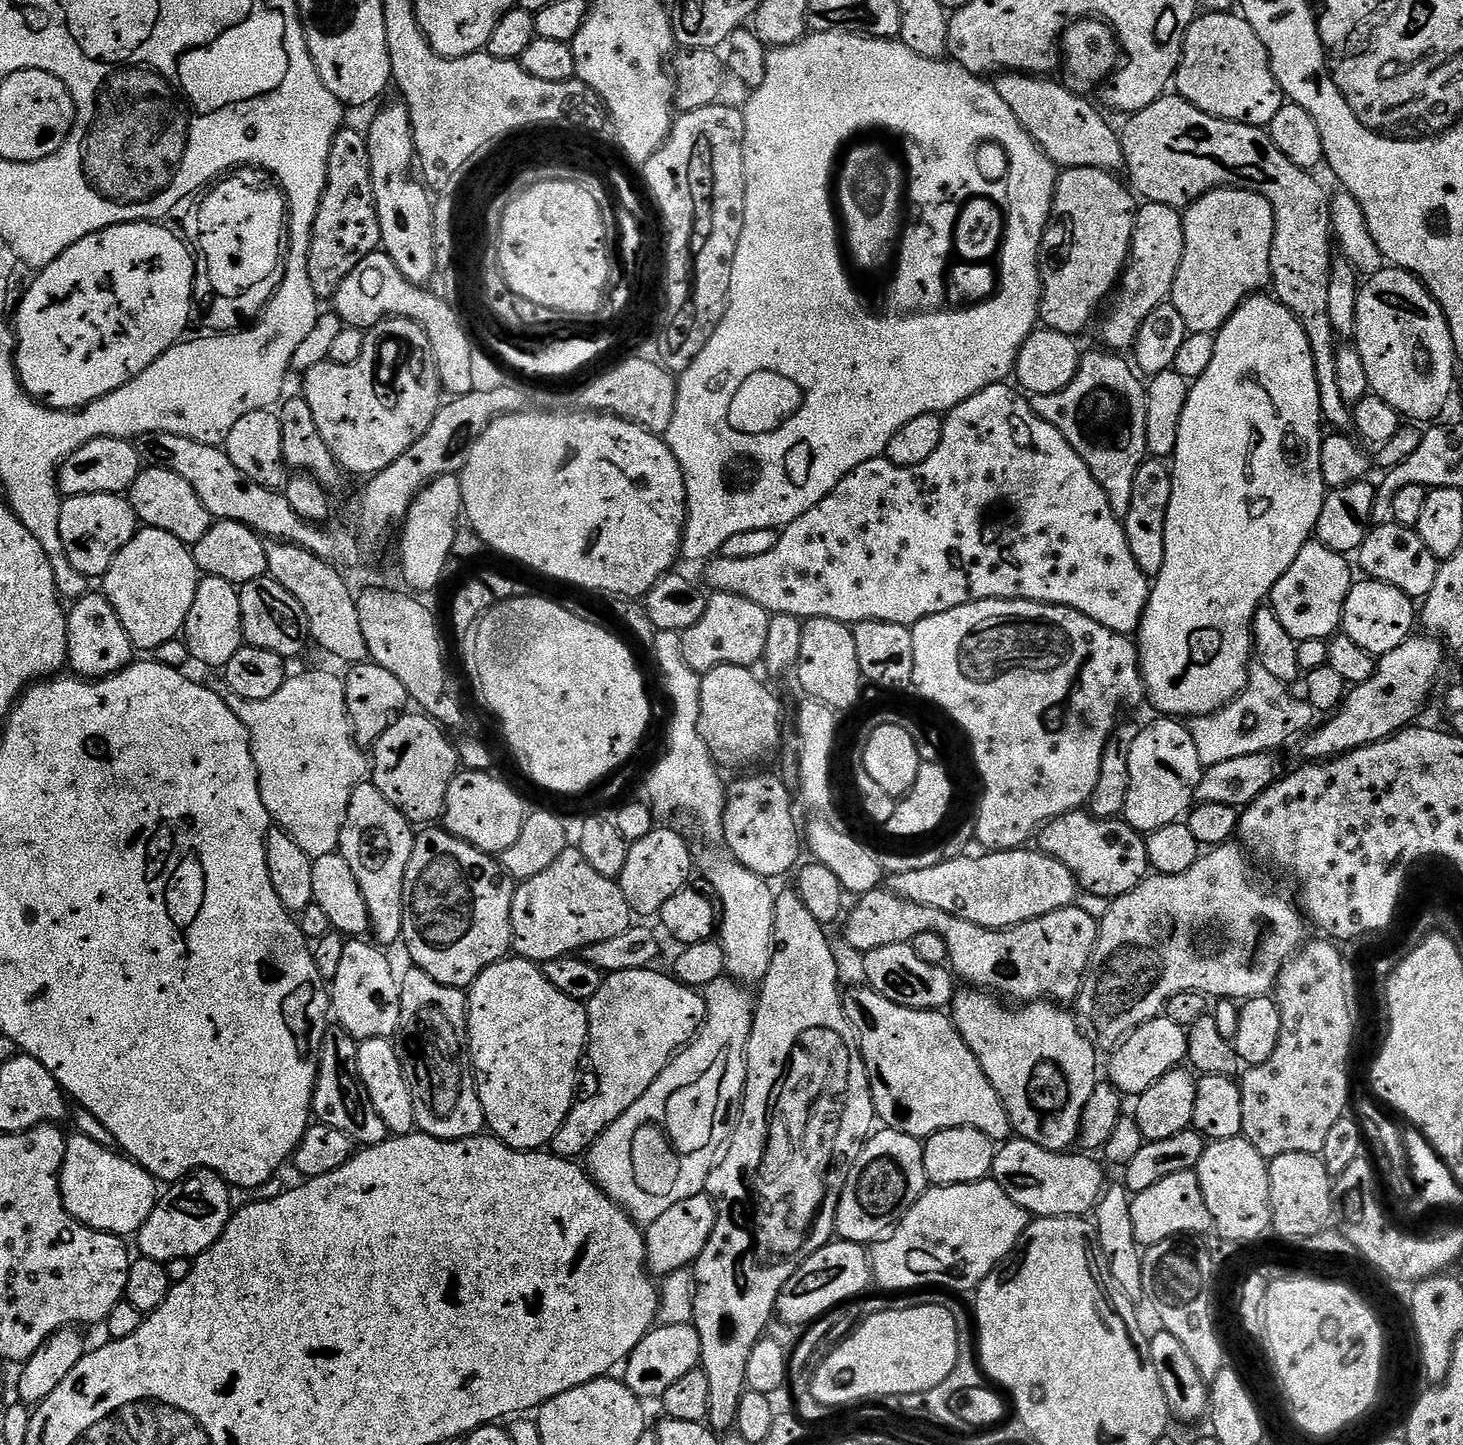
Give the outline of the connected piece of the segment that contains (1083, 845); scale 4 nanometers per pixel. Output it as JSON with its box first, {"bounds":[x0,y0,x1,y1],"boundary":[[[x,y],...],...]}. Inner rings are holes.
{"bounds":[1039,810,1150,902],"boundary":[[[1088,810],[1068,812],[1056,820],[1050,820],[1039,833],[1039,847],[1058,862],[1062,862],[1074,874],[1077,885],[1084,892],[1094,894],[1098,898],[1106,898],[1109,902],[1117,900],[1119,896],[1130,894],[1130,890],[1137,888],[1146,879],[1150,872],[1148,863],[1148,846],[1145,837],[1135,832],[1123,819],[1113,818],[1101,820],[1092,815]]]}

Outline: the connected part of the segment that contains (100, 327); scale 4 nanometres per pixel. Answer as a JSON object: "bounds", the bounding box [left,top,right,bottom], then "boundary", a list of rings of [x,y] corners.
{"bounds":[14,221,196,412],"boundary":[[[140,221],[138,223],[119,224],[118,227],[108,228],[108,240],[104,240],[101,232],[90,234],[82,238],[82,242],[74,242],[70,250],[66,250],[50,266],[39,269],[35,273],[36,281],[24,292],[20,305],[14,308],[14,327],[16,338],[16,375],[20,377],[20,385],[32,399],[40,404],[46,404],[49,408],[57,408],[63,412],[73,409],[85,408],[90,402],[102,398],[122,385],[126,385],[134,377],[150,366],[176,343],[179,343],[189,322],[190,314],[194,312],[196,264],[195,255],[166,225],[153,221]]]}

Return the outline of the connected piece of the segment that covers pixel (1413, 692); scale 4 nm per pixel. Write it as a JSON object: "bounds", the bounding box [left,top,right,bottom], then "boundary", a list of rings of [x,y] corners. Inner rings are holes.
{"bounds":[1303,634,1446,762],"boundary":[[[1413,634],[1406,642],[1402,642],[1402,646],[1398,646],[1398,650],[1390,650],[1390,654],[1379,657],[1374,674],[1370,674],[1366,682],[1355,685],[1345,695],[1344,702],[1338,711],[1331,718],[1325,719],[1328,721],[1320,729],[1317,727],[1303,737],[1303,740],[1305,739],[1303,759],[1308,762],[1331,760],[1343,756],[1346,752],[1352,752],[1356,748],[1365,748],[1367,744],[1389,740],[1397,732],[1403,732],[1415,721],[1412,719],[1423,710],[1424,703],[1427,702],[1428,695],[1431,694],[1432,687],[1435,686],[1436,679],[1444,668],[1444,652],[1446,653],[1445,645],[1435,635]]]}

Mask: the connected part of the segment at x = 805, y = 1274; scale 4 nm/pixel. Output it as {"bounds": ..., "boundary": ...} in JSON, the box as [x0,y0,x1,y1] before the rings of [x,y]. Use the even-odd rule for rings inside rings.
{"bounds":[775,1239,873,1326],"boundary":[[[837,1239],[815,1252],[809,1260],[805,1260],[792,1275],[790,1282],[782,1286],[776,1299],[775,1315],[779,1319],[781,1316],[788,1324],[807,1326],[833,1308],[863,1297],[869,1291],[868,1283],[871,1285],[873,1280],[869,1249],[862,1244]]]}

